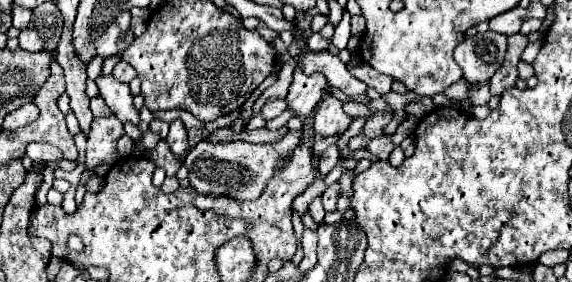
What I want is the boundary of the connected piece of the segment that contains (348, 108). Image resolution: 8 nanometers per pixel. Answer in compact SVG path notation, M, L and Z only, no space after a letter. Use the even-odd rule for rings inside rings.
M342 102L343 110L346 114L351 116L353 119L357 117L370 117L371 115L374 115L374 110L368 108L363 103L355 103L355 102Z

